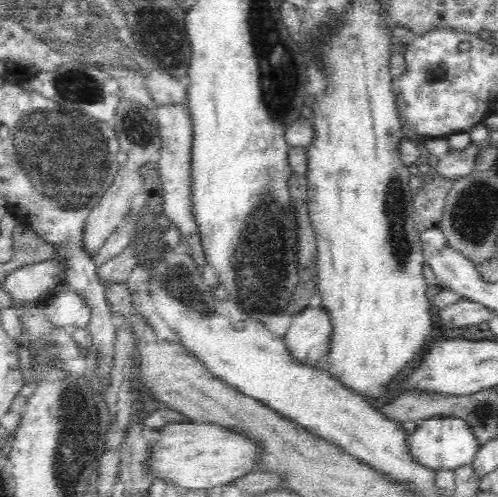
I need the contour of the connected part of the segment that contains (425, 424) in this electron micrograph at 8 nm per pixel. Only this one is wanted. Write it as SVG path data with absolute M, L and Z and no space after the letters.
M434 417L422 420L417 423L414 433L408 435L408 447L410 447L414 461L436 472L454 471L460 466L471 464L481 445L476 435L470 430L468 423L456 417Z

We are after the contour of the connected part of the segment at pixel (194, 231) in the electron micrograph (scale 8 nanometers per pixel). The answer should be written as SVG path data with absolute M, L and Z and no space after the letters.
M164 103L159 105L154 115L157 118L158 132L160 135L160 150L156 168L160 174L164 193L164 213L170 223L178 227L182 244L188 245L188 250L193 254L196 265L200 271L206 268L207 260L202 251L202 241L194 213L192 213L192 168L191 146L193 141L192 121L186 103Z

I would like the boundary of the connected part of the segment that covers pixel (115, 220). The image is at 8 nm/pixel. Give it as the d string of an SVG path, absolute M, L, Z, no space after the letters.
M120 166L118 175L112 182L109 190L106 190L104 196L97 206L90 212L83 229L83 250L90 257L94 257L102 246L108 241L108 238L115 232L126 218L128 212L143 194L144 178L140 173L140 167L134 166L131 170Z

